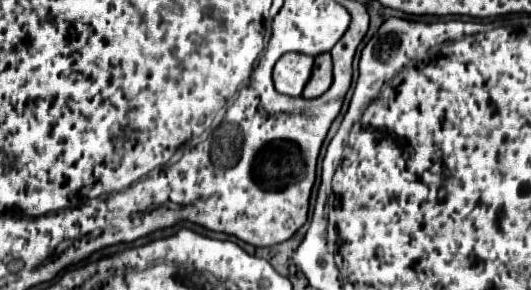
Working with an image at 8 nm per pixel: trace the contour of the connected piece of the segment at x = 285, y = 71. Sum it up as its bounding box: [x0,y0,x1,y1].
[274,54,314,98]

